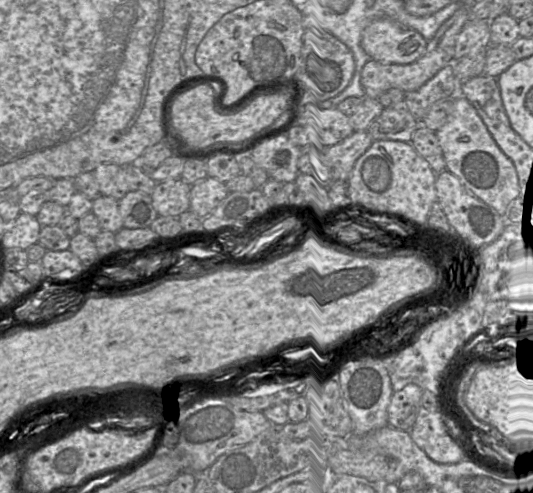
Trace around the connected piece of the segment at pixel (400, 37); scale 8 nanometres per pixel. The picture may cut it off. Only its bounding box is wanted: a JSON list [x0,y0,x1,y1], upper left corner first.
[362,18,427,64]

